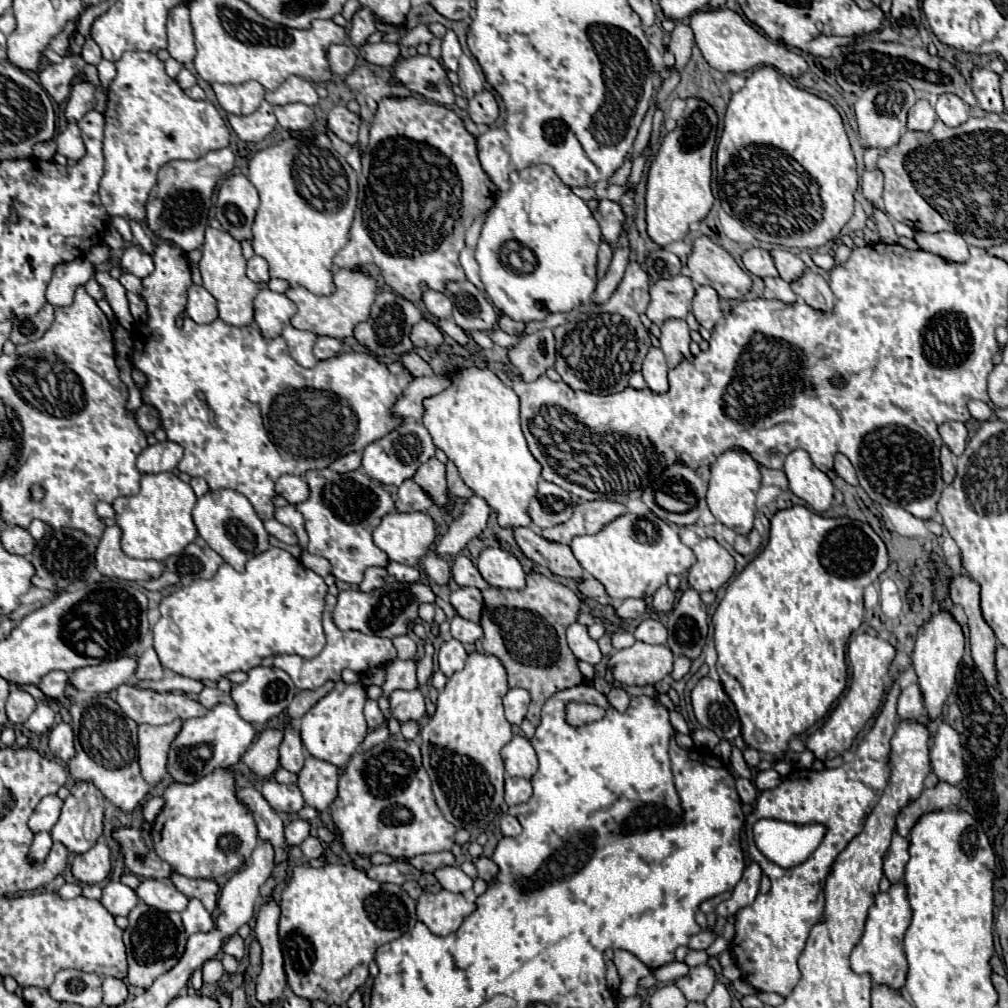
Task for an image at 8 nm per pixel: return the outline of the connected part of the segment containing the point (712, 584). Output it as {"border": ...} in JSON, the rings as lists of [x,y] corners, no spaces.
{"border":[[[703,538],[693,552],[697,562],[689,568],[687,580],[697,592],[715,592],[733,576],[735,560],[717,540]]]}

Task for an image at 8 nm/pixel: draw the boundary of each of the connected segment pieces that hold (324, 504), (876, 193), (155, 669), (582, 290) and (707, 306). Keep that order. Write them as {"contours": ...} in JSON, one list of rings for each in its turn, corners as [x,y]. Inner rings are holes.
{"contours":[[[[329,468],[323,470],[309,470],[305,472],[305,482],[309,486],[309,498],[301,504],[297,504],[297,510],[303,514],[305,518],[305,530],[309,536],[309,546],[307,552],[327,558],[333,566],[333,576],[337,580],[343,580],[347,584],[361,584],[363,580],[363,572],[371,566],[387,566],[387,556],[383,550],[379,550],[373,540],[371,540],[371,532],[373,528],[381,522],[381,518],[385,514],[389,514],[393,510],[393,496],[373,478],[361,474],[359,470],[355,472],[347,472],[347,474],[337,474]]],[[[873,168],[869,172],[863,172],[861,176],[861,190],[865,194],[865,198],[871,204],[877,204],[883,192],[883,172],[879,168]]],[[[147,648],[137,656],[137,668],[135,668],[137,680],[161,680],[163,672],[165,670],[161,668],[161,662],[157,660],[153,648]]],[[[541,164],[511,174],[509,192],[499,194],[495,208],[485,218],[475,260],[479,262],[479,276],[491,302],[511,320],[527,324],[545,320],[553,312],[569,312],[593,298],[599,242],[601,230],[589,206],[561,182],[551,166]],[[509,240],[527,246],[537,258],[529,274],[513,274],[501,264],[499,252]]],[[[701,286],[697,290],[693,298],[693,314],[697,322],[707,330],[711,330],[723,318],[719,296],[711,286]]]]}

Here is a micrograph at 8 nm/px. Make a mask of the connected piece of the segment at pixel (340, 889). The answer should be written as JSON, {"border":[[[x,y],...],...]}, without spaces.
{"border":[[[307,864],[295,866],[281,896],[281,918],[279,918],[279,940],[285,958],[285,974],[291,990],[297,996],[309,1000],[323,1000],[327,1004],[343,1006],[349,996],[361,988],[369,976],[369,962],[381,944],[403,936],[417,922],[415,900],[397,884],[383,884],[371,880],[365,870],[351,864],[327,864],[313,868]]]}

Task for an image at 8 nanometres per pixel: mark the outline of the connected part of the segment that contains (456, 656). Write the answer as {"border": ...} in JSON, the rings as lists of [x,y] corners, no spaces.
{"border":[[[451,638],[439,650],[439,668],[445,676],[451,676],[453,672],[463,668],[465,658],[467,658],[467,652],[465,652],[463,644],[459,640]]]}

